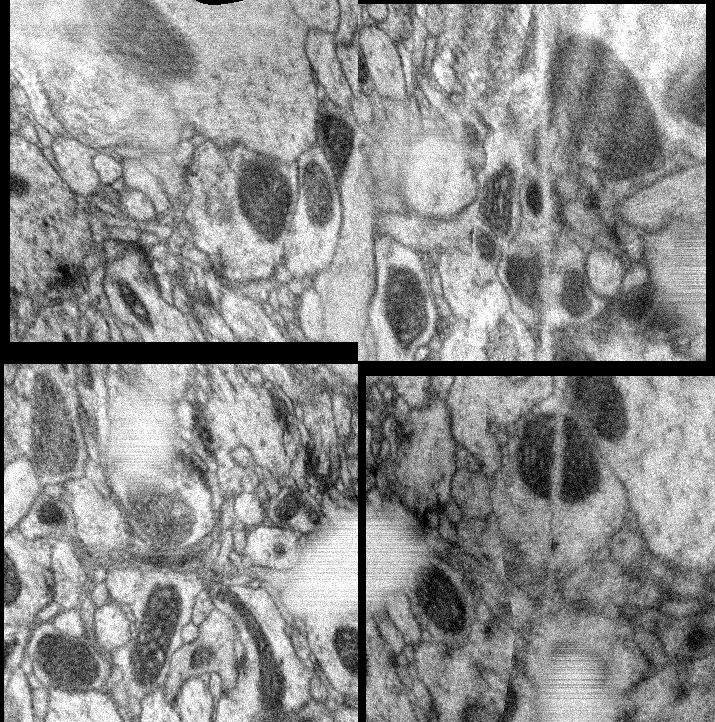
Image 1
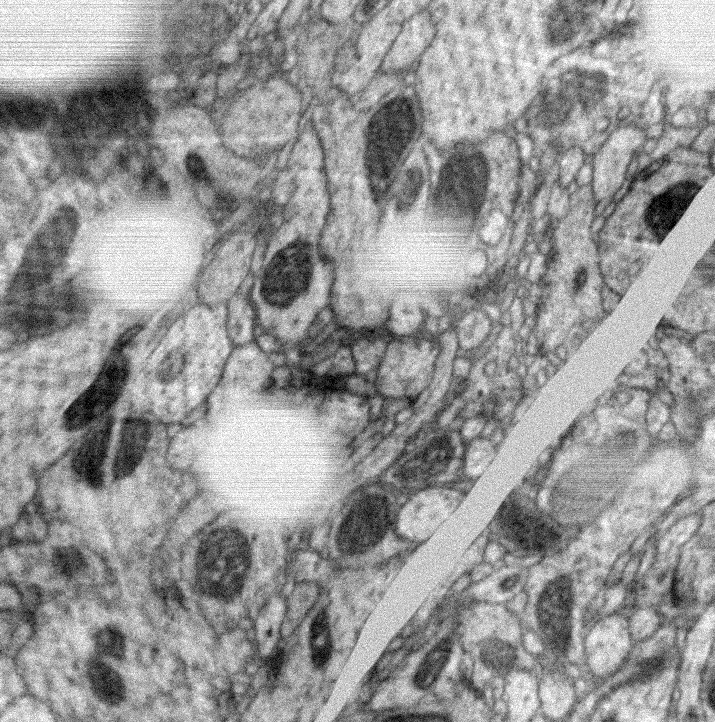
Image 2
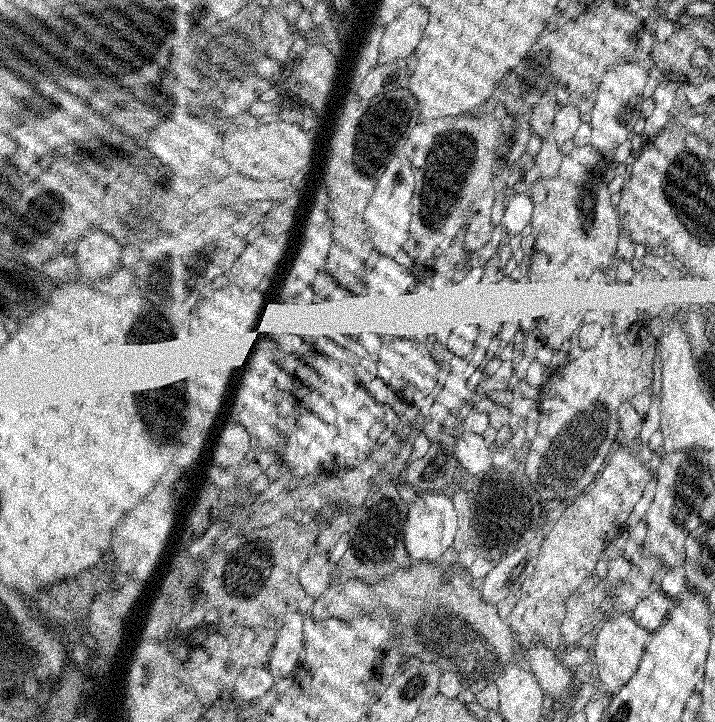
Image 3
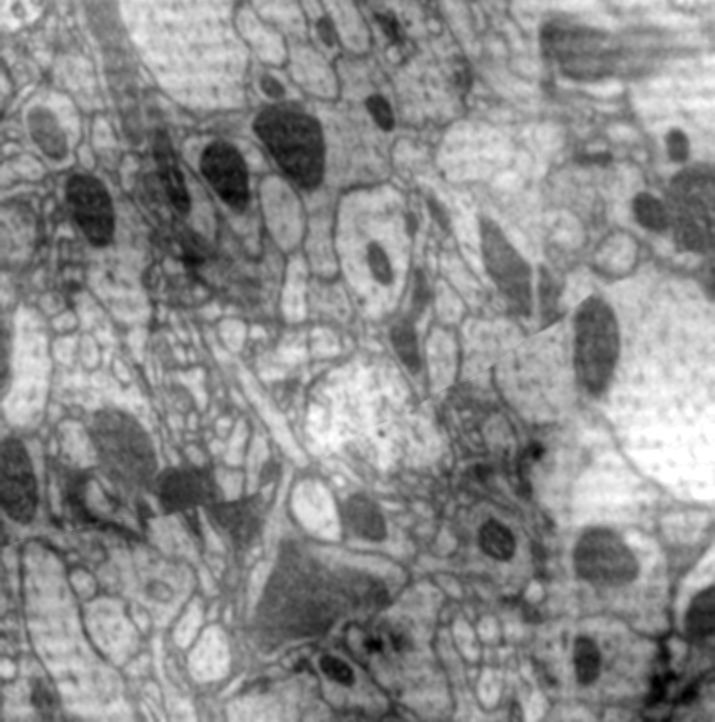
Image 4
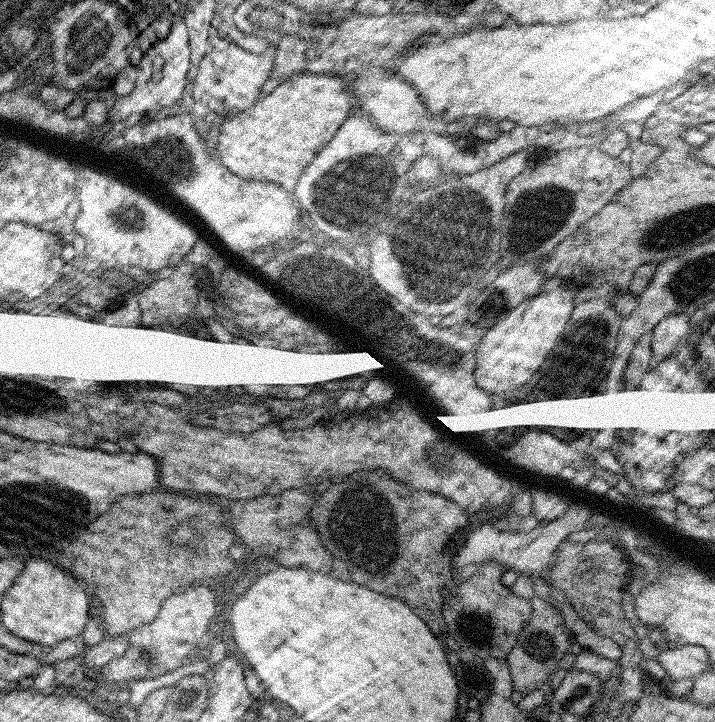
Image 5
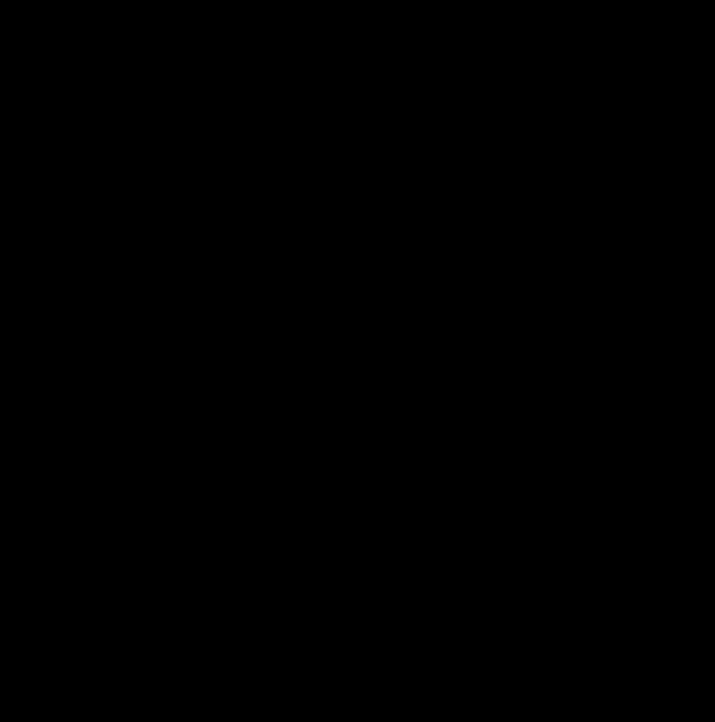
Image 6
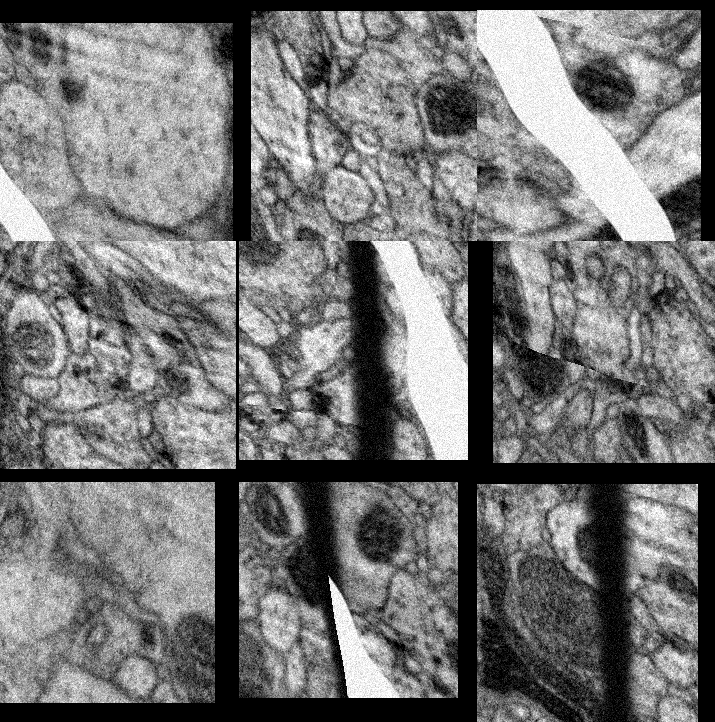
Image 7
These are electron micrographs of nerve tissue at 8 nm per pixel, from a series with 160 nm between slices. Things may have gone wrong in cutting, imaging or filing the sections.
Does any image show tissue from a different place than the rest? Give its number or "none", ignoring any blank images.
5

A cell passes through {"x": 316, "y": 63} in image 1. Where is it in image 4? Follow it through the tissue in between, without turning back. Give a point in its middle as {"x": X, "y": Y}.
{"x": 269, "y": 45}

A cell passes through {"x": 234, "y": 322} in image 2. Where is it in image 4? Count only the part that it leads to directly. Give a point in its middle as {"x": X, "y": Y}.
{"x": 449, "y": 310}

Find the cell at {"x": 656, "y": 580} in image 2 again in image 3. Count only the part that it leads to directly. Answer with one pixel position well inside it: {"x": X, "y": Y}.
{"x": 683, "y": 480}

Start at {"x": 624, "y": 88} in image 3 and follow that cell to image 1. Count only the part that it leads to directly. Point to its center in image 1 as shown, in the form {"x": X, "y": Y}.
{"x": 74, "y": 158}

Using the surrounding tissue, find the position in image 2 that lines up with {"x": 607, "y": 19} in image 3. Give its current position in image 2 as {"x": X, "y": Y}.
{"x": 625, "y": 55}

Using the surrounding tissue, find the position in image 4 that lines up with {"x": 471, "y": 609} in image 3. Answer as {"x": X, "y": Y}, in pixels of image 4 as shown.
{"x": 256, "y": 587}

